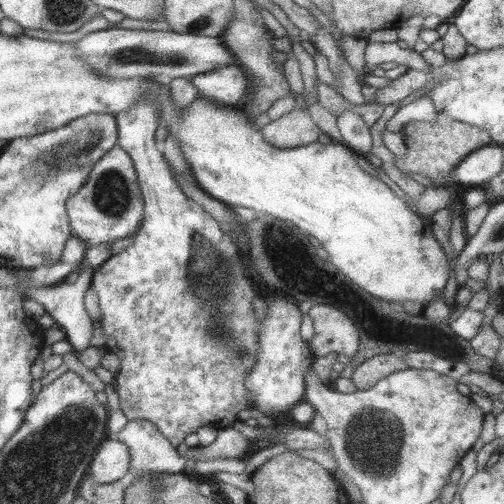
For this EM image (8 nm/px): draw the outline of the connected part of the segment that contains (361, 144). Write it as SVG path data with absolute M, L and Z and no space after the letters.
M343 110L337 118L337 126L347 146L358 154L366 155L374 145L371 128L353 110Z

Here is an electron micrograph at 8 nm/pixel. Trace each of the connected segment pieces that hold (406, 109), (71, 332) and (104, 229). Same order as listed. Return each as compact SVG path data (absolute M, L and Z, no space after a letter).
M422 96L417 100L414 99L410 104L396 109L392 119L387 122L386 131L401 132L407 123L413 121L434 123L438 113L432 100L427 96Z
M88 265L80 272L76 281L71 283L60 282L50 287L27 288L25 296L28 299L36 300L44 306L45 312L55 320L56 326L64 331L65 339L73 346L73 350L80 357L90 347L90 340L94 336L94 321L90 318L85 307L85 291L90 287L95 268Z
M114 145L98 162L94 163L85 185L68 199L67 211L72 235L80 237L88 248L99 244L114 243L115 240L135 235L138 232L145 213L145 200L139 187L133 160L121 146Z

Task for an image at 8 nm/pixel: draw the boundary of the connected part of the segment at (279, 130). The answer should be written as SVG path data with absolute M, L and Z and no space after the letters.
M295 106L292 111L284 114L284 116L280 116L278 120L266 124L265 128L261 129L262 135L265 136L265 139L270 144L278 148L296 148L302 145L312 144L318 141L318 136L320 136L321 131L314 124L308 113L308 109Z

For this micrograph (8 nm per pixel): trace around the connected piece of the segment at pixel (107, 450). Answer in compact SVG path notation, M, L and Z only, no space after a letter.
M106 438L95 452L89 473L96 484L108 484L128 478L130 449L120 439Z

